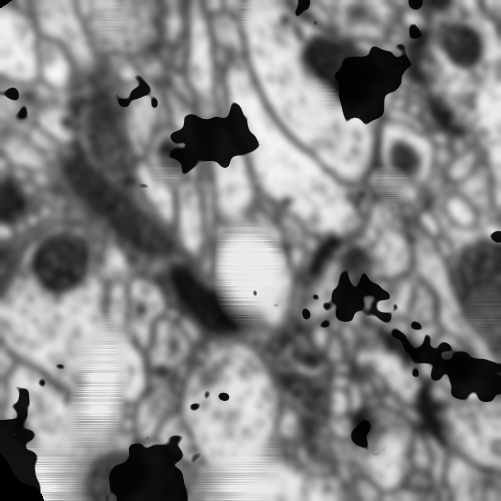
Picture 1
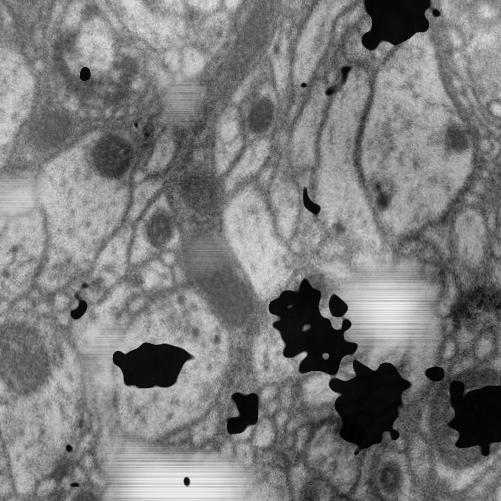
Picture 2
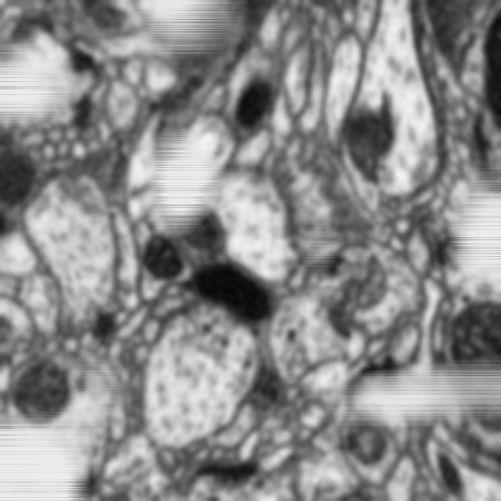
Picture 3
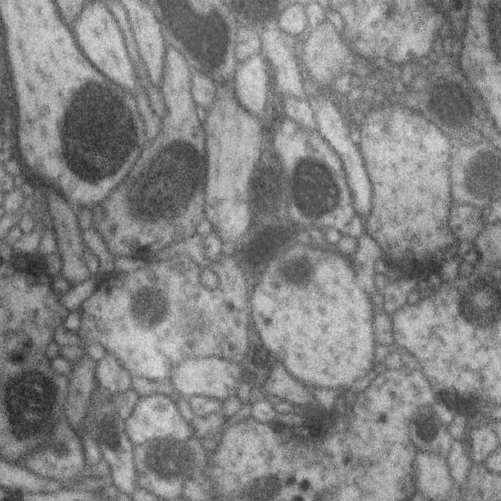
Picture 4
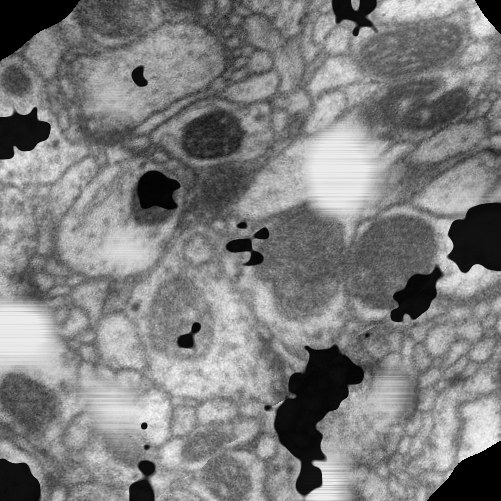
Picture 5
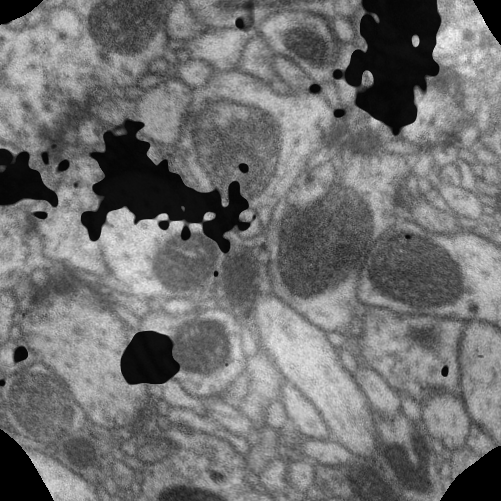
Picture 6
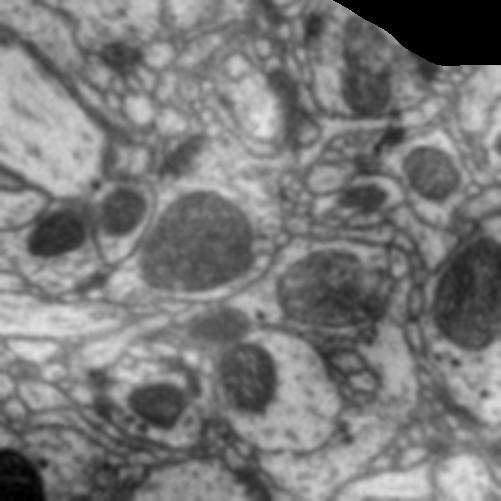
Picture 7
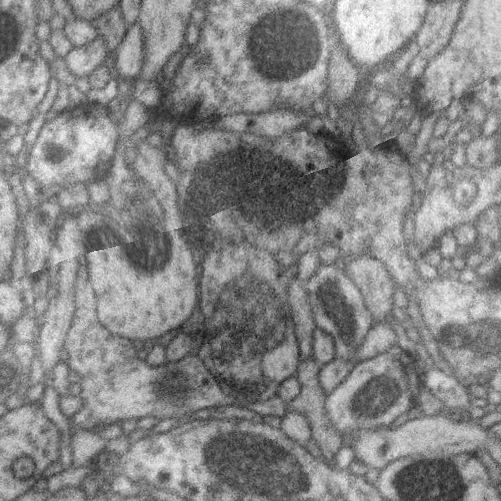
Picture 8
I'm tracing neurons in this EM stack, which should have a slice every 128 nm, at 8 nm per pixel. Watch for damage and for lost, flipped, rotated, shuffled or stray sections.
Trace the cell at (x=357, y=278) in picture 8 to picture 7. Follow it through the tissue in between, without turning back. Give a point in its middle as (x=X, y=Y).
(x=321, y=179)

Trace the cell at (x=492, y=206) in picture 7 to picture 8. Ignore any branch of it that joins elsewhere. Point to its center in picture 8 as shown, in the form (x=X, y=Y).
(x=310, y=401)

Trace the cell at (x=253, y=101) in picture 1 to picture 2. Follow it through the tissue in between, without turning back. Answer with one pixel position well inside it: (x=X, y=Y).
(x=340, y=200)

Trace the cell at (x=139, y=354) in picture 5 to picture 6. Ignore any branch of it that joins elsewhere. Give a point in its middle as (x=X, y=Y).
(x=157, y=118)

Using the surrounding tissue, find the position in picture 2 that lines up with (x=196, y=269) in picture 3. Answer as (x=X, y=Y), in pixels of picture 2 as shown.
(x=187, y=241)

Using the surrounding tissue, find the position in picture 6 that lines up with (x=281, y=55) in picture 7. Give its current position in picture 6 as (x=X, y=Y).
(x=466, y=83)

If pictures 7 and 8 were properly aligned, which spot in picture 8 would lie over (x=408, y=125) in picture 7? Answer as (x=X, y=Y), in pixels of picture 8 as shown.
(x=429, y=378)

